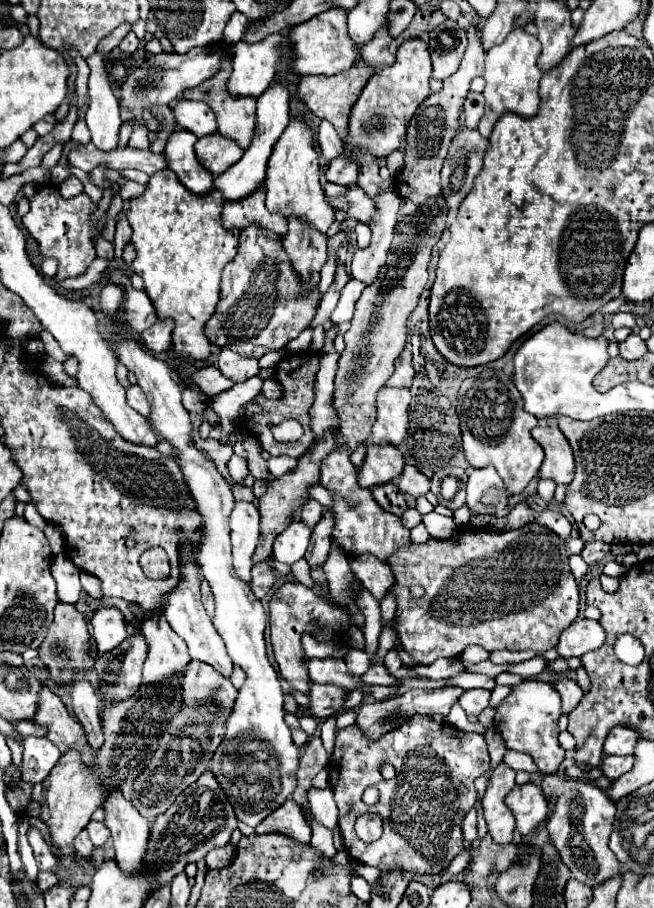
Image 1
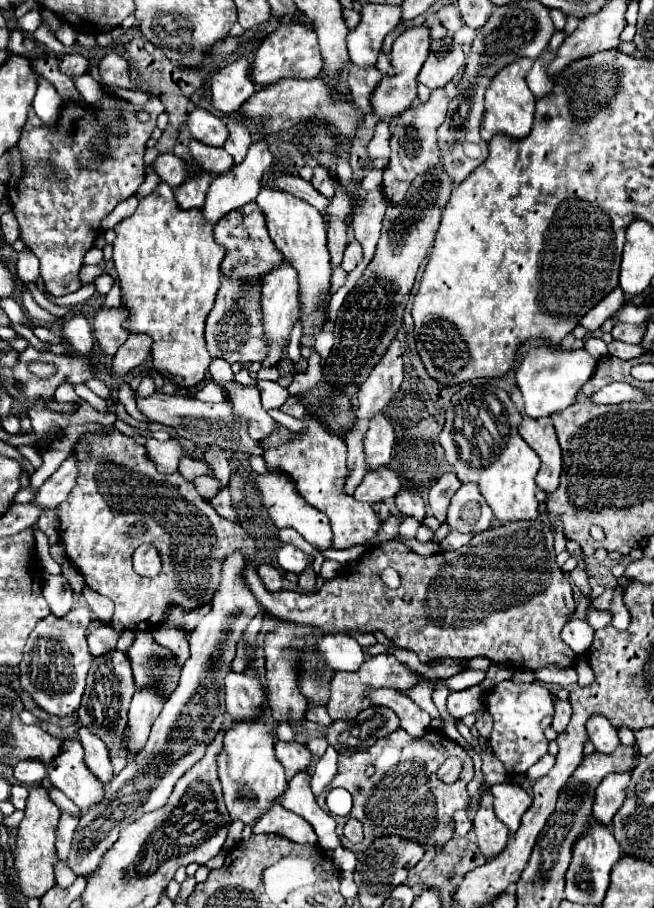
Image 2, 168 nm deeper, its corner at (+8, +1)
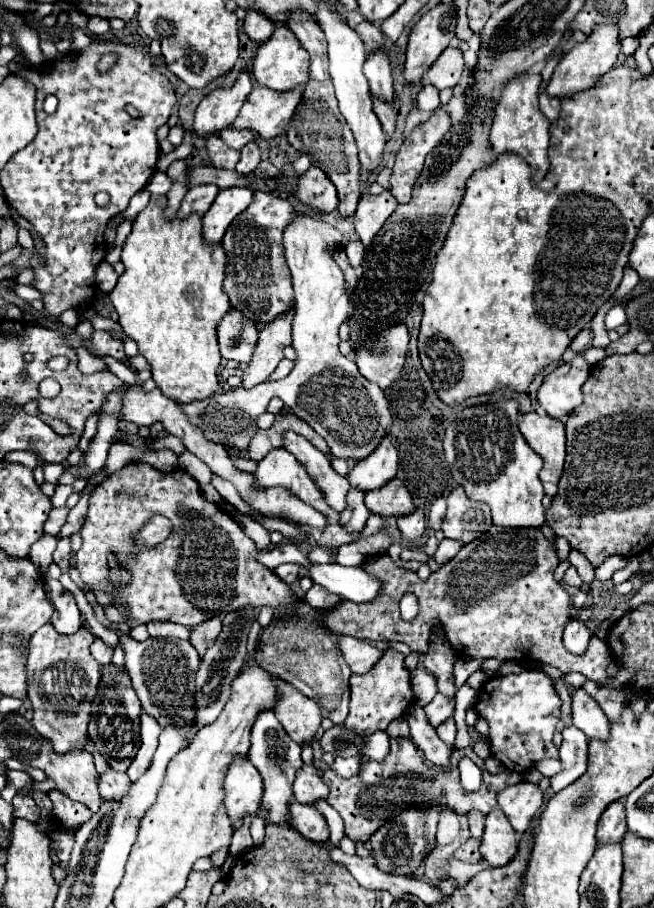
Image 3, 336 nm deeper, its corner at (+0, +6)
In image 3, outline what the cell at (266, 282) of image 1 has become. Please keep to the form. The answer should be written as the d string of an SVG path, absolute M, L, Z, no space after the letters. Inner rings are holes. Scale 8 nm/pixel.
M231 307L217 327L221 357L249 363L257 345L257 325L239 309Z

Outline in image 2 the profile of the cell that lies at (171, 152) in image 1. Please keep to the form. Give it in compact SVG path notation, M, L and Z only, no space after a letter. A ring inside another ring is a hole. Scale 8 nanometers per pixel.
M201 172L175 188L175 200L181 210L191 210L191 208L203 208L205 194L211 186L211 176L207 172Z

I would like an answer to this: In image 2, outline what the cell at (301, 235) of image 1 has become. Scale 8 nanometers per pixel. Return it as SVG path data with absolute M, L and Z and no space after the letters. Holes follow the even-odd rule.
M283 262L277 272L271 272L263 278L263 290L261 290L261 312L263 312L263 330L265 338L269 342L269 354L261 360L261 366L271 368L277 366L283 358L283 348L289 340L289 334L297 322L299 314L299 284L297 284L297 272L291 264Z

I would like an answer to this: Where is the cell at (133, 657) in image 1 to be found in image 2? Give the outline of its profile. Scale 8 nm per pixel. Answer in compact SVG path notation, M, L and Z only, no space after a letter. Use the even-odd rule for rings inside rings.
M113 650L109 654L93 658L87 676L87 688L81 706L77 710L77 724L89 726L89 730L93 730L93 734L97 734L105 742L115 772L121 772L127 764L127 748L123 748L123 736L127 728L127 710L133 694L135 694L135 684L133 684L133 674L131 674L127 654Z

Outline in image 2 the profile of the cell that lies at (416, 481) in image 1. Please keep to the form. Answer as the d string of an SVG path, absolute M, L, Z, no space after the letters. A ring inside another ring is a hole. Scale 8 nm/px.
M401 490L395 496L395 504L397 504L401 516L409 516L409 518L415 518L419 522L425 520L425 502L423 502L423 498L417 492Z

